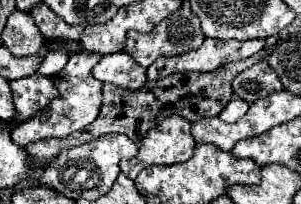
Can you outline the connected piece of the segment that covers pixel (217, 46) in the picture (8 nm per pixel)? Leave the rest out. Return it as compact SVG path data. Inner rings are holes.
M204 38L198 50L184 52L180 56L162 56L147 69L148 80L160 80L174 72L212 72L222 64L244 60L264 48L264 40L218 40Z

